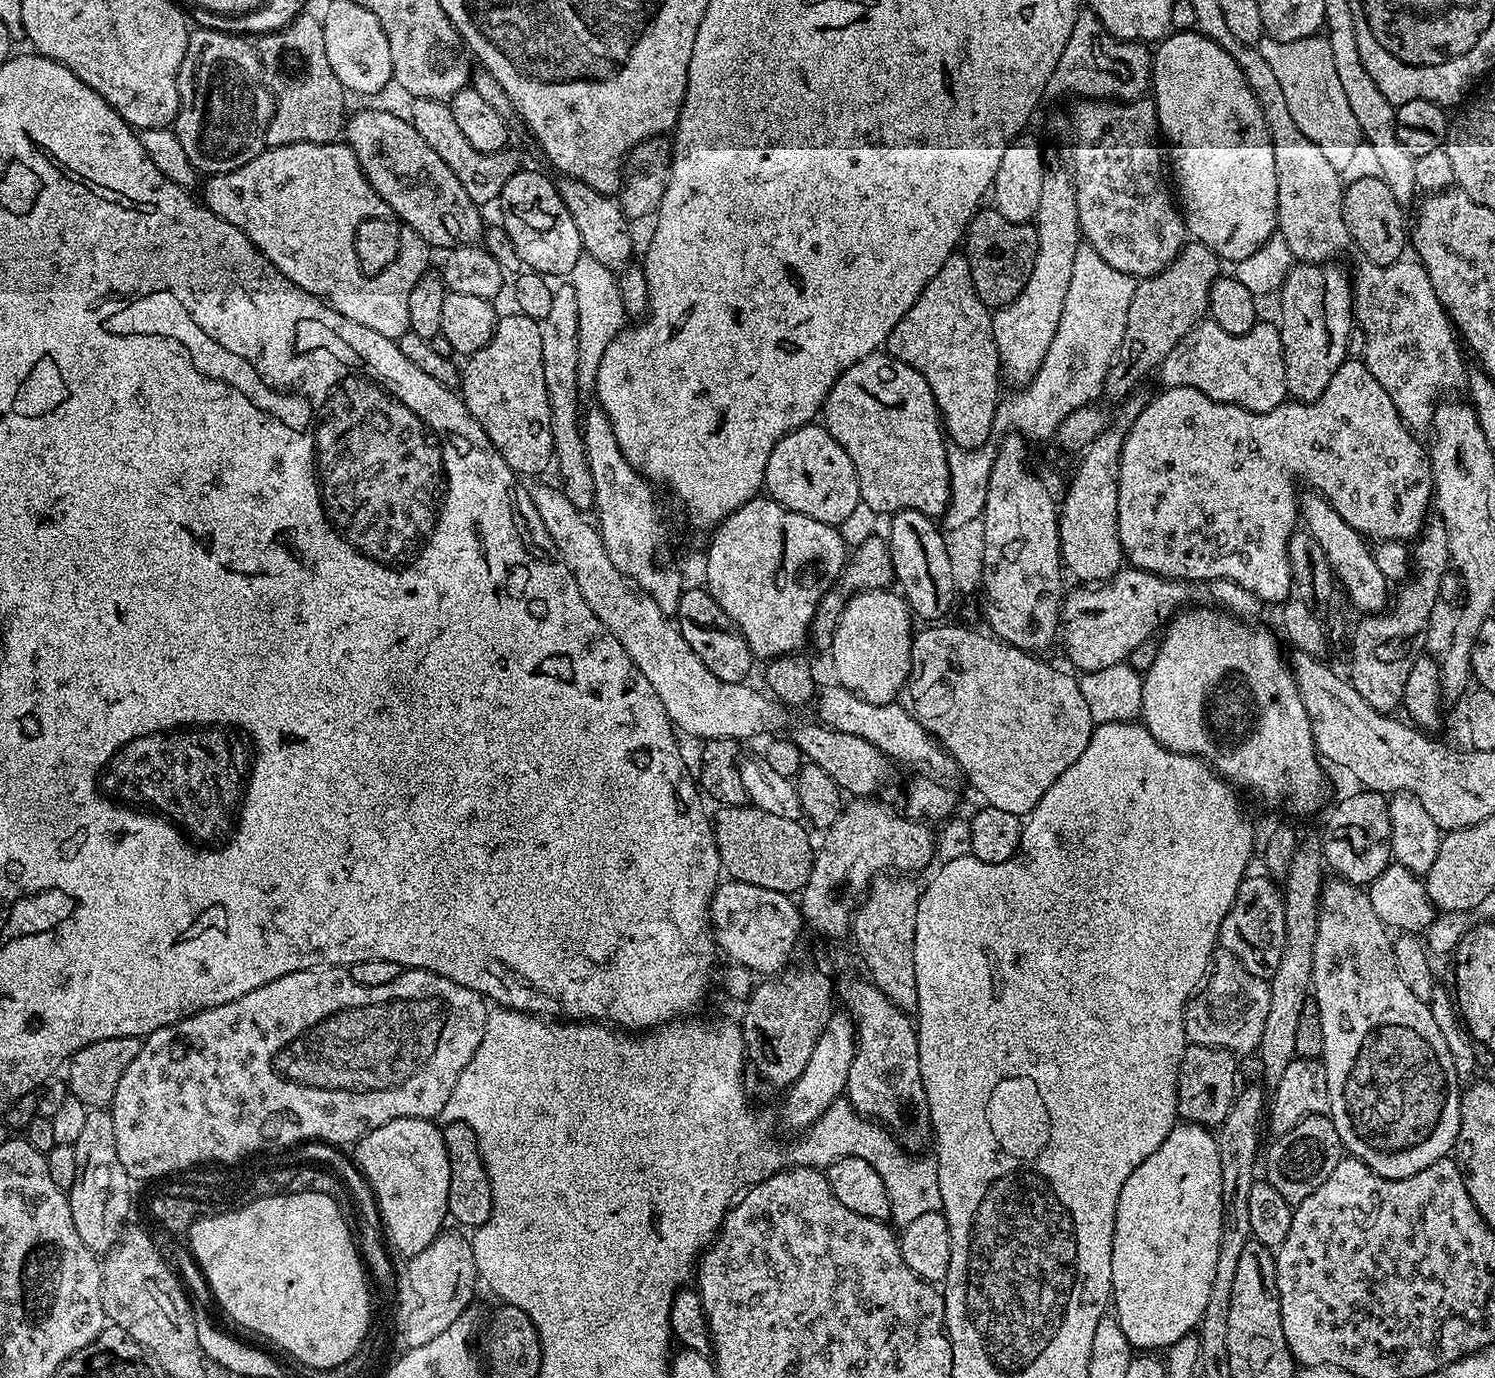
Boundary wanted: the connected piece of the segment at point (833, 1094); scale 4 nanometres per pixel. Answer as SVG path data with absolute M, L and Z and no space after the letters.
M833 1011L830 1022L826 1022L826 1030L814 1045L814 1054L810 1054L810 1062L806 1062L806 1070L787 1089L784 1100L784 1124L795 1134L803 1133L827 1110L835 1100L845 1095L848 1086L850 1066L856 1057L858 1041L856 1038L856 1022L847 1011Z

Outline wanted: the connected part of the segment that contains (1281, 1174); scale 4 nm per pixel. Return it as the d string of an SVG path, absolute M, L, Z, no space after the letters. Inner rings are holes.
M1325 1114L1322 1116L1308 1116L1294 1130L1275 1137L1273 1144L1268 1148L1268 1157L1263 1157L1262 1172L1268 1184L1286 1198L1286 1202L1293 1206L1302 1203L1326 1178L1330 1178L1334 1166L1342 1159L1342 1145L1338 1138L1338 1130L1334 1130L1332 1117Z

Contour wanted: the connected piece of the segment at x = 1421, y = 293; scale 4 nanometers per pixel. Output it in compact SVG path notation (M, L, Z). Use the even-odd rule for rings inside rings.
M1401 258L1391 266L1381 266L1374 264L1370 260L1361 259L1360 265L1356 268L1356 273L1351 273L1352 282L1352 311L1354 313L1355 327L1362 330L1362 334L1366 338L1366 346L1364 347L1364 355L1362 357L1365 366L1370 370L1370 374L1374 374L1374 378L1382 386L1382 390L1386 390L1386 394L1390 394L1390 402L1394 402L1394 410L1398 410L1398 414L1402 418L1402 422L1412 431L1413 434L1427 433L1432 427L1432 419L1436 413L1436 405L1438 399L1443 392L1452 392L1455 388L1464 388L1466 384L1466 367L1464 368L1464 360L1460 357L1460 348L1456 345L1458 341L1457 333L1454 331L1454 325L1445 312L1442 302L1438 298L1438 294L1434 290L1434 286L1430 282L1430 278L1426 274L1419 262L1412 258Z

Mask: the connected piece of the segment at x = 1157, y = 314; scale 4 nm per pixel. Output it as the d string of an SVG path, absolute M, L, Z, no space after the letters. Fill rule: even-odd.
M1185 243L1183 250L1158 274L1145 276L1137 283L1134 298L1130 298L1130 314L1126 314L1126 334L1116 360L1104 379L1105 397L1120 402L1147 372L1155 373L1160 363L1186 338L1194 325L1205 319L1210 298L1210 286L1222 272L1222 261L1205 244Z

